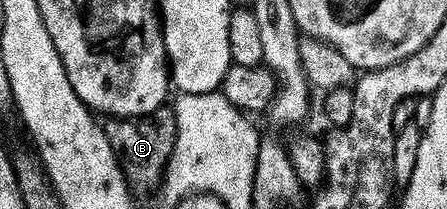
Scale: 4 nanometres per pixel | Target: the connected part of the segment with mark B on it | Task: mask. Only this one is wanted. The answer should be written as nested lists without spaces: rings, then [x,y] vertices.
[[[164,104],[159,110],[153,110],[144,118],[111,117],[103,121],[101,127],[131,187],[135,191],[150,190],[153,186],[155,189],[166,173],[166,165],[170,162],[176,144],[176,120],[173,109]]]

